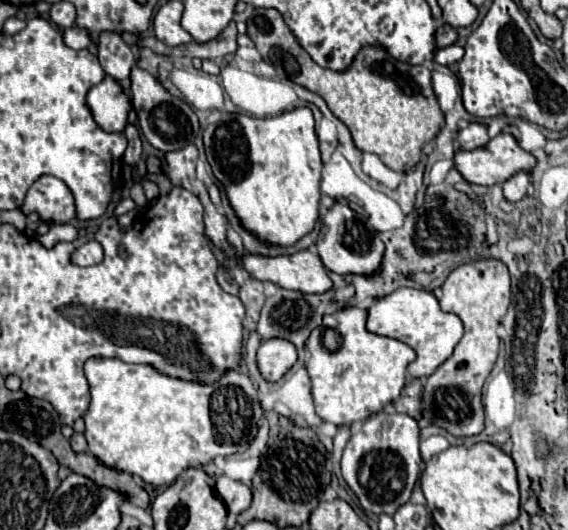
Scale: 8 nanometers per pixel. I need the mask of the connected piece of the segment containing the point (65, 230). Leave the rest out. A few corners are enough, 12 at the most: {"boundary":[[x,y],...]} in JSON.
{"boundary":[[53,224],[39,238],[43,246],[51,248],[57,242],[73,242],[79,238],[75,226]]}

